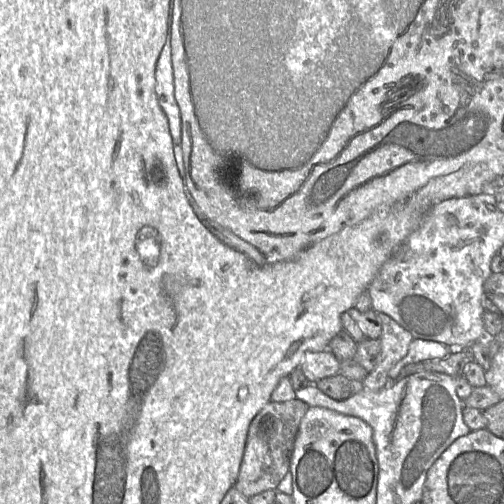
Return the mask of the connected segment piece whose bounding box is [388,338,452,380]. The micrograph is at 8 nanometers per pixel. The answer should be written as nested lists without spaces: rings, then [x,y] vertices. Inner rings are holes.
[[[414,338],[409,345],[407,355],[390,369],[388,376],[395,380],[401,370],[409,364],[419,363],[430,359],[444,359],[451,353],[451,348],[445,344]]]

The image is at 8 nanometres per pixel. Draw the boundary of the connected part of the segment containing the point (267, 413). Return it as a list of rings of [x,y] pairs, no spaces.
[[[302,400],[272,402],[262,408],[251,421],[246,445],[234,486],[247,498],[266,490],[276,490],[290,468],[295,439],[309,405]]]

